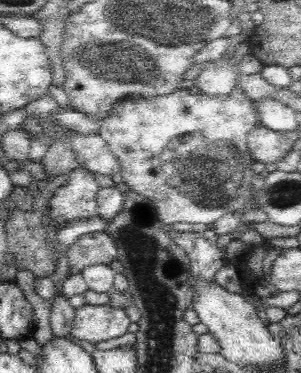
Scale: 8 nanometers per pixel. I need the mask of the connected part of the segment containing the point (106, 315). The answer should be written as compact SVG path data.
M86 302L82 307L75 309L71 335L101 346L103 341L128 332L131 321L124 310L110 304L97 306Z

